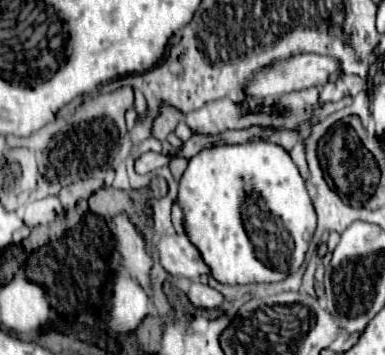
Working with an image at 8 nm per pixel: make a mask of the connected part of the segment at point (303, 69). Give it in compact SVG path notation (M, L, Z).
M295 55L289 61L279 61L269 69L261 69L253 81L245 87L257 97L281 97L285 93L325 85L337 79L341 73L341 61L323 55Z

